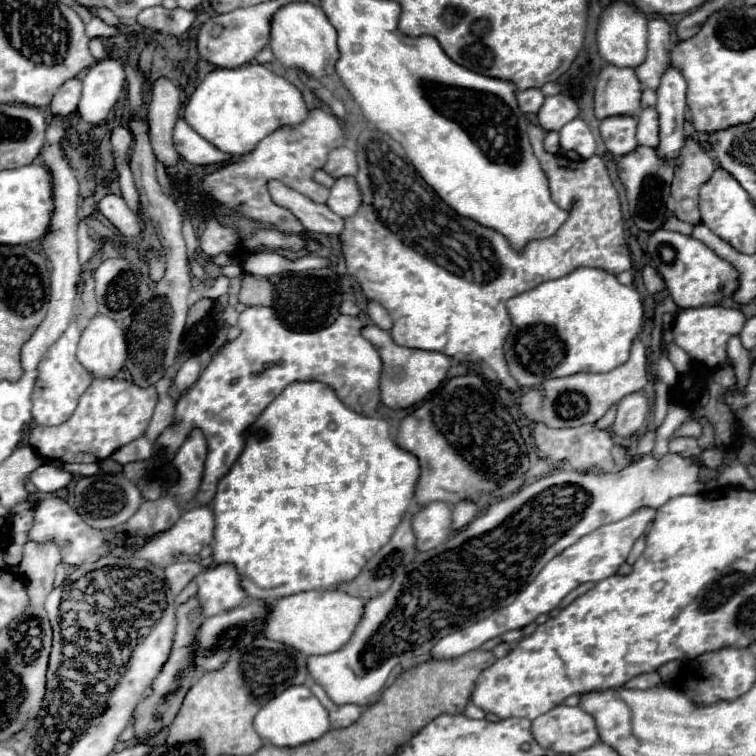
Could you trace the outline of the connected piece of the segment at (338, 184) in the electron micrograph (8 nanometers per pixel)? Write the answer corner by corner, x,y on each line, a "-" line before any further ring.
351,176
337,178
335,184
329,188
329,198
325,204
341,218
355,214
357,208
361,206
361,192
355,178

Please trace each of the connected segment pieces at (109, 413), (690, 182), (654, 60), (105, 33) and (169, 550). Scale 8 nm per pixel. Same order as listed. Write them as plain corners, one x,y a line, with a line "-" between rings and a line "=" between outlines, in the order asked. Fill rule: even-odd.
93,378
91,386
79,398
73,416
59,426
35,426
29,434
29,444
45,460
99,462
145,434
155,404
155,386
141,388
119,378
=
687,140
685,146
679,150
679,156
673,162
675,166
675,180
671,186
673,198
679,198
679,214
675,214
679,220
689,224
699,224
699,210
697,210
697,198
699,188
703,182
707,182
715,170
713,158
695,142
=
661,18
649,20
649,52
647,60
635,70
639,82
645,88
657,90
663,72
669,68
669,54
671,54
671,28
=
93,16
93,20
85,26
85,34
87,34
89,38
93,38
93,36
99,36
99,38
111,38
111,36
117,36
117,34
121,34
121,32
119,32
119,28
107,26
101,18
=
197,506
185,510
177,524
159,536
147,540
147,544
133,552
139,558
165,568
181,554
197,554
203,546
213,542
213,512
209,506

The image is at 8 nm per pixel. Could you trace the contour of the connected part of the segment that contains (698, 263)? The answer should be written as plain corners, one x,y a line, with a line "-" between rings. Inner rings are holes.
659,228
651,234
647,248
655,268
665,280
671,298
679,308
711,306
731,296
739,288
739,272
735,270
735,266
719,258
711,248
707,248
703,242
691,236
683,236
679,232

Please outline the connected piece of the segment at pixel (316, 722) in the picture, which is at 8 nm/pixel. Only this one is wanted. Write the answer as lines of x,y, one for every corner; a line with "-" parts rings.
289,686
279,696
271,698
255,716
257,734
273,746
299,746
321,738
329,730
329,714
307,686

